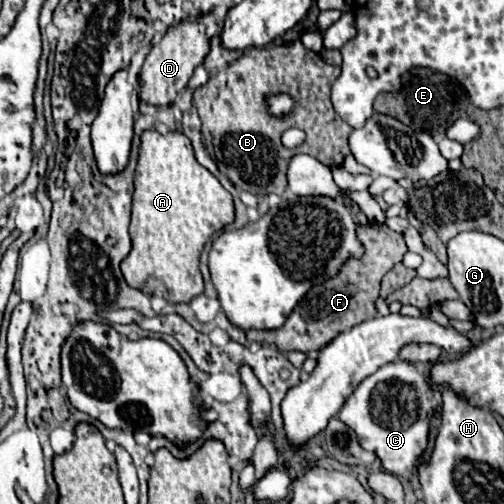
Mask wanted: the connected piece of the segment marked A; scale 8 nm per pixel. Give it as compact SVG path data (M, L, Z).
M148 129L140 137L140 155L134 173L134 195L132 195L132 251L122 261L122 273L130 287L136 287L148 295L162 295L170 303L188 303L196 295L204 293L202 275L198 269L200 253L206 241L220 231L224 225L234 219L234 203L232 195L220 185L220 181L198 161L194 159L194 151L190 139L180 131L158 133L156 129Z

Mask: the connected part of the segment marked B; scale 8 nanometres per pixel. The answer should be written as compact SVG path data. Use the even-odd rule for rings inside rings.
M300 41L278 47L250 49L224 71L212 75L208 83L194 91L194 107L202 121L202 131L212 135L214 157L218 169L238 187L258 197L276 193L282 195L286 189L286 167L292 155L306 153L316 157L320 163L334 167L342 165L350 153L348 137L352 127L336 115L330 89L340 67L326 63L318 53L304 49ZM272 91L288 91L298 99L298 117L276 119L268 115L264 107L264 95ZM288 127L306 131L306 143L296 149L284 149L280 135ZM274 147L274 153L272 153Z

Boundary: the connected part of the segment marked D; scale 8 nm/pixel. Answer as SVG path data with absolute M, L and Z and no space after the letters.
M200 19L194 21L182 21L172 31L168 31L160 43L156 43L142 69L140 69L140 101L146 101L148 105L170 105L178 93L182 93L188 87L188 81L194 73L194 69L206 59L210 53L210 37L206 33L206 25Z

